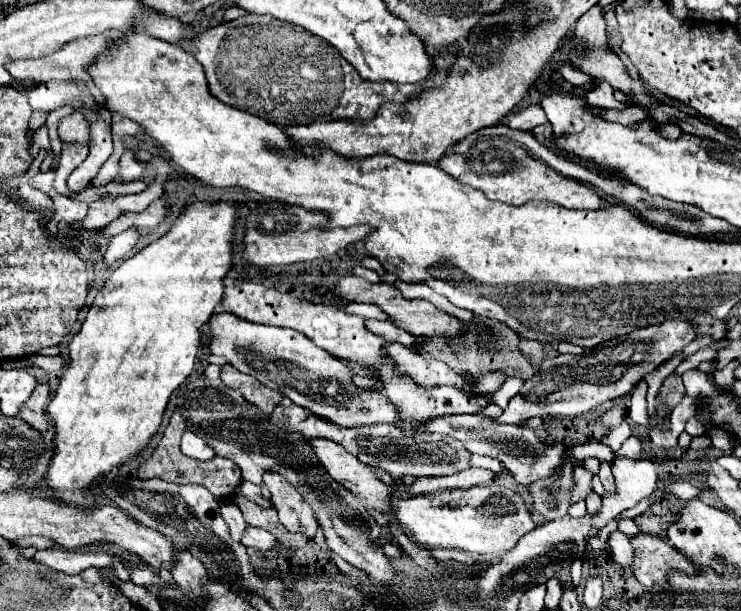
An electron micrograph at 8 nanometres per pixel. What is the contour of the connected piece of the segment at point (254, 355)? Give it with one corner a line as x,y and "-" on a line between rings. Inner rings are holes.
212,314
208,320
210,330
210,352
222,356
236,370
254,376
264,386
282,392
294,404
312,410
314,414
328,418
340,426
362,426
362,424
394,424
394,404
380,392
360,392
352,380
350,369
337,357
316,346
308,336
276,326
260,326
236,318
234,314
-
300,370
312,372
314,376
294,376

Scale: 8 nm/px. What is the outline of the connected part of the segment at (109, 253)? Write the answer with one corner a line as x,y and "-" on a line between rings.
128,228
128,230
124,230
124,232
116,234
116,236
112,236
110,238
110,244
108,244
106,252
104,252
106,266
112,266
118,260
126,258
130,254
130,250
136,246
138,238
140,238
140,234
136,230
132,230
132,228

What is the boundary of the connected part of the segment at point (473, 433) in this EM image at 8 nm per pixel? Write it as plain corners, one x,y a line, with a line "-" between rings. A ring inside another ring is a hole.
464,414
464,416
444,416
444,418
436,418
434,422
426,424
424,428
418,428
418,432
428,430
428,432
440,432
440,434
450,434
452,438
460,440
462,444
466,444
466,448
472,454
480,454
480,456
492,456
498,458
504,468
508,468
516,482
522,486
530,486
532,480
538,478
546,478
552,470
556,470
558,466
562,466
560,458
564,456
564,444
552,444
546,446
542,440
536,438
536,434
526,428
526,426
512,426
512,424
496,424
490,418
484,416
474,416
474,414

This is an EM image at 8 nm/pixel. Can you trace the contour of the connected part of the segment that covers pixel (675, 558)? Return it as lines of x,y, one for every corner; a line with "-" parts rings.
640,532
630,538
634,546
634,562
632,572
640,584
644,584
650,592
668,590
666,586
666,572
682,570
682,572
696,572
698,566
690,560
684,560
680,552
676,552
666,540
656,534

